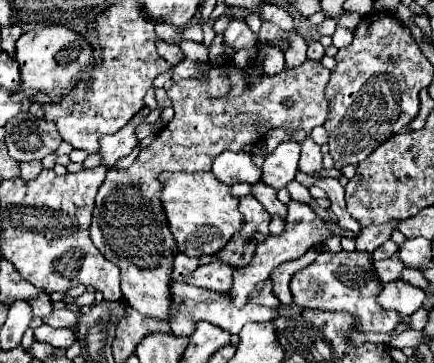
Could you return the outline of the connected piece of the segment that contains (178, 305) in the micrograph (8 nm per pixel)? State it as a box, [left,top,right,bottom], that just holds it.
[169,283,277,335]

